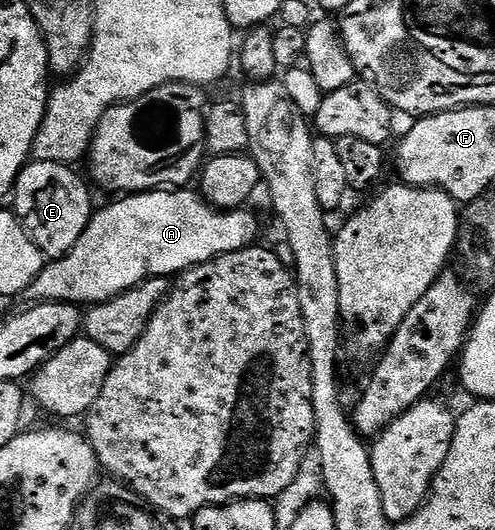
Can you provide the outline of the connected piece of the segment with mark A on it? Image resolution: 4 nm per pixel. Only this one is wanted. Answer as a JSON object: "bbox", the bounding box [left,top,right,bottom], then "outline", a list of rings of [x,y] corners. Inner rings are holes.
{"bbox":[26,188,260,304],"outline":[[[165,188],[163,190],[145,190],[143,194],[129,194],[127,196],[117,197],[117,202],[112,202],[109,206],[104,206],[93,213],[88,226],[82,232],[82,236],[78,236],[78,244],[74,244],[74,248],[70,248],[70,252],[66,252],[62,257],[49,261],[45,265],[43,272],[30,284],[30,288],[26,292],[26,298],[29,303],[37,302],[71,302],[73,304],[99,304],[101,302],[109,302],[112,298],[116,298],[122,292],[126,292],[130,288],[134,288],[138,284],[148,281],[149,278],[168,278],[169,276],[179,276],[184,271],[189,270],[192,266],[201,266],[204,262],[214,260],[223,254],[230,252],[238,252],[242,248],[253,245],[257,241],[256,238],[260,234],[260,222],[251,214],[251,209],[241,208],[239,210],[217,210],[216,207],[204,199],[204,195],[192,188]]]}

